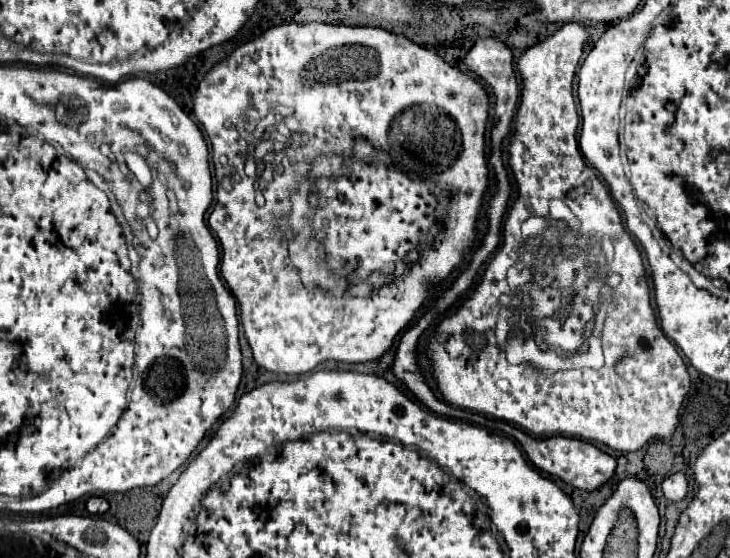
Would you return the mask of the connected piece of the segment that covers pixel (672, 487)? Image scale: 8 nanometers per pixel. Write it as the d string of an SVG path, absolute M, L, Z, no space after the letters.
M676 472L668 478L664 478L662 482L662 490L664 490L664 496L672 502L678 502L686 496L686 476L682 472Z

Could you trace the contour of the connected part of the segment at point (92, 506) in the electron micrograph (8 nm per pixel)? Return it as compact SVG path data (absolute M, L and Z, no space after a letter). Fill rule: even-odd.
M90 496L86 500L86 510L90 514L104 514L108 510L108 500L102 496Z

